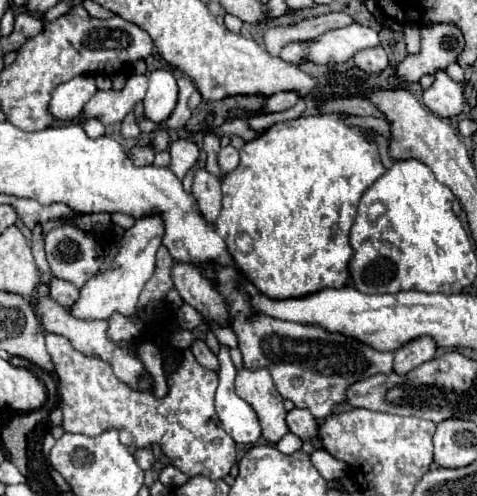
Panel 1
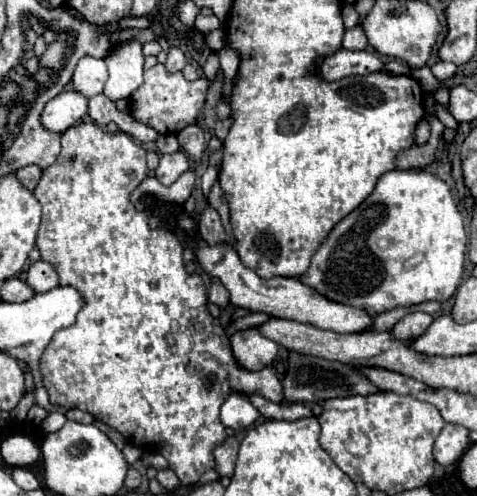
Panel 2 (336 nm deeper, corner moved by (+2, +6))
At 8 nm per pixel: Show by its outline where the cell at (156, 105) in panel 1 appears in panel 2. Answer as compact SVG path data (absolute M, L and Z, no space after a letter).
M170 48L170 52L168 52L168 60L166 60L166 68L168 68L170 72L178 72L178 70L184 68L184 64L186 64L184 52L182 52L180 48Z

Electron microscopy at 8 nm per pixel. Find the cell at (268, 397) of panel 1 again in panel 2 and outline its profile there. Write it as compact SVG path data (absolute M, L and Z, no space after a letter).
M258 326L234 332L230 336L230 344L238 364L248 370L260 370L262 366L272 364L272 360L278 354L278 344L262 336Z

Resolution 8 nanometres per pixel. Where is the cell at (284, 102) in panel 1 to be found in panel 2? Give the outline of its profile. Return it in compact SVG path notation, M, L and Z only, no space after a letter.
M338 50L336 54L328 56L320 64L320 74L324 80L340 80L346 76L364 76L384 68L384 62L378 54L370 50Z

